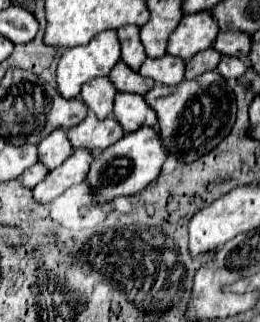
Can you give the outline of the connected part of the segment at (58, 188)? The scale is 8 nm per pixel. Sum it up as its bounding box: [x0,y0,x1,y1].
[34,149,94,201]

